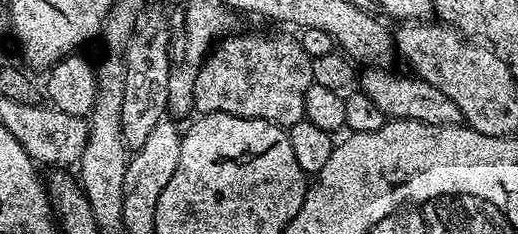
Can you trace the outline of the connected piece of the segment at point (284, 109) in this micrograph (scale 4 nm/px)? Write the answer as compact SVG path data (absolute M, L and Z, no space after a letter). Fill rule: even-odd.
M240 32L219 39L200 66L196 74L194 112L219 112L253 120L267 120L289 130L296 122L304 119L304 94L308 86L314 83L311 58L304 54L300 42L293 35L265 36L262 32Z

